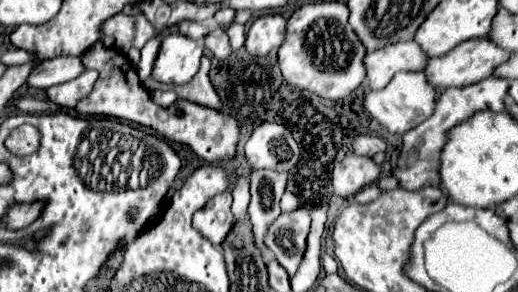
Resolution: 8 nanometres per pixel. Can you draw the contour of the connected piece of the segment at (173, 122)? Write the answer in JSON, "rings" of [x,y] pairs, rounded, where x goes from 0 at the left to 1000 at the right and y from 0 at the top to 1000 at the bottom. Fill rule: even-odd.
{"rings":[[[189,137],[170,178],[158,185],[158,219],[166,240],[185,240],[189,274],[178,315],[147,356],[147,384],[158,397],[205,397],[224,411],[247,411],[282,438],[301,445],[328,486],[363,493],[378,534],[402,555],[440,555],[456,534],[456,500],[463,479],[463,425],[425,377],[409,377],[363,342],[340,342],[332,363],[313,370],[290,342],[282,301],[274,301],[270,267],[247,199],[232,185],[224,164],[205,164],[197,137]]]}

